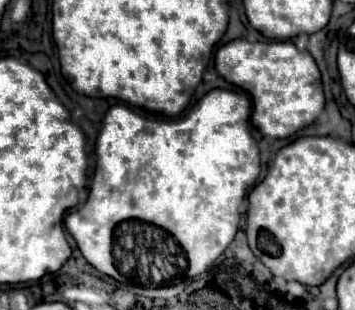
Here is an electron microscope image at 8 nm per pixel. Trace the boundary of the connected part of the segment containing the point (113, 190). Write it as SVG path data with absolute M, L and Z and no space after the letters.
M213 89L209 91L187 115L179 119L169 119L169 121L151 121L145 119L137 113L133 113L125 105L115 105L107 111L103 119L103 129L97 137L97 159L99 159L99 169L95 171L89 199L79 211L73 211L65 217L65 227L77 241L79 251L87 259L89 265L93 265L97 271L103 275L113 277L119 283L133 285L133 287L163 287L163 285L177 285L183 283L185 279L201 275L233 241L237 227L239 227L239 205L247 197L247 191L255 185L259 177L259 147L255 139L249 133L249 115L251 115L251 101L245 93L235 93L227 89Z

